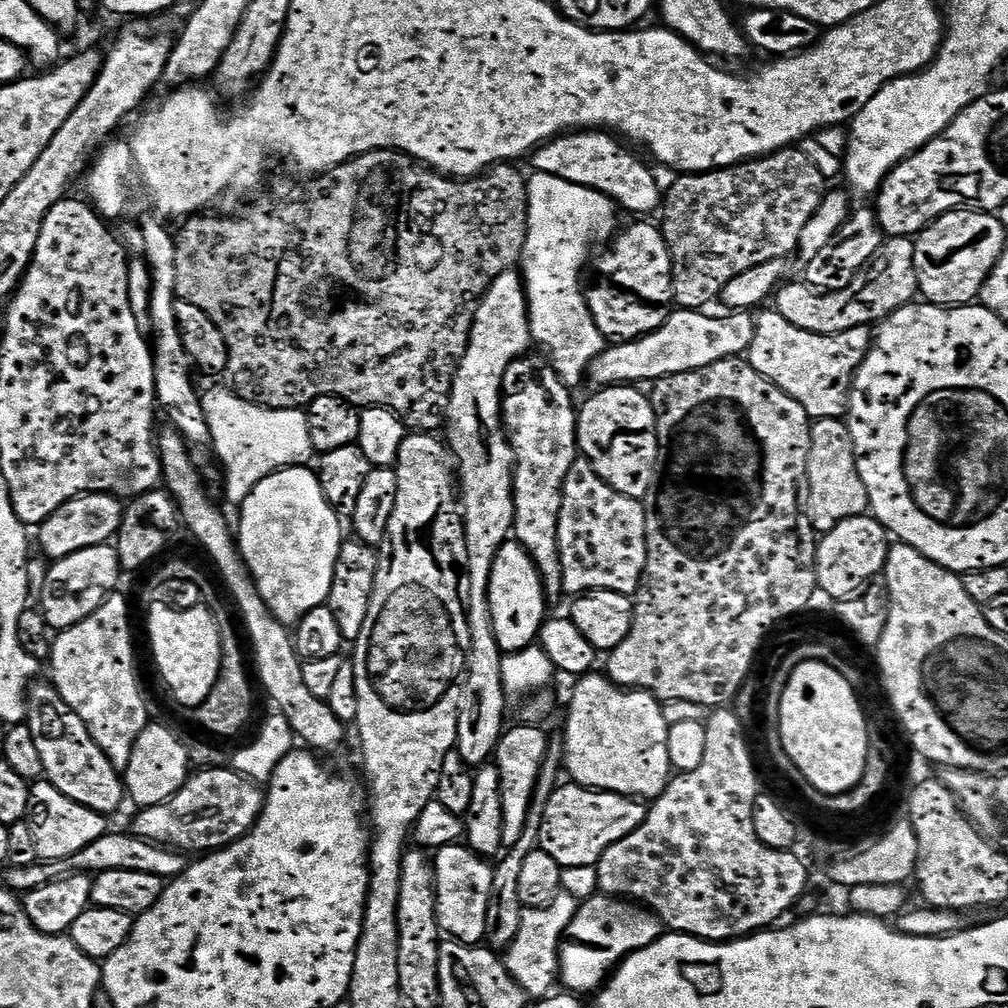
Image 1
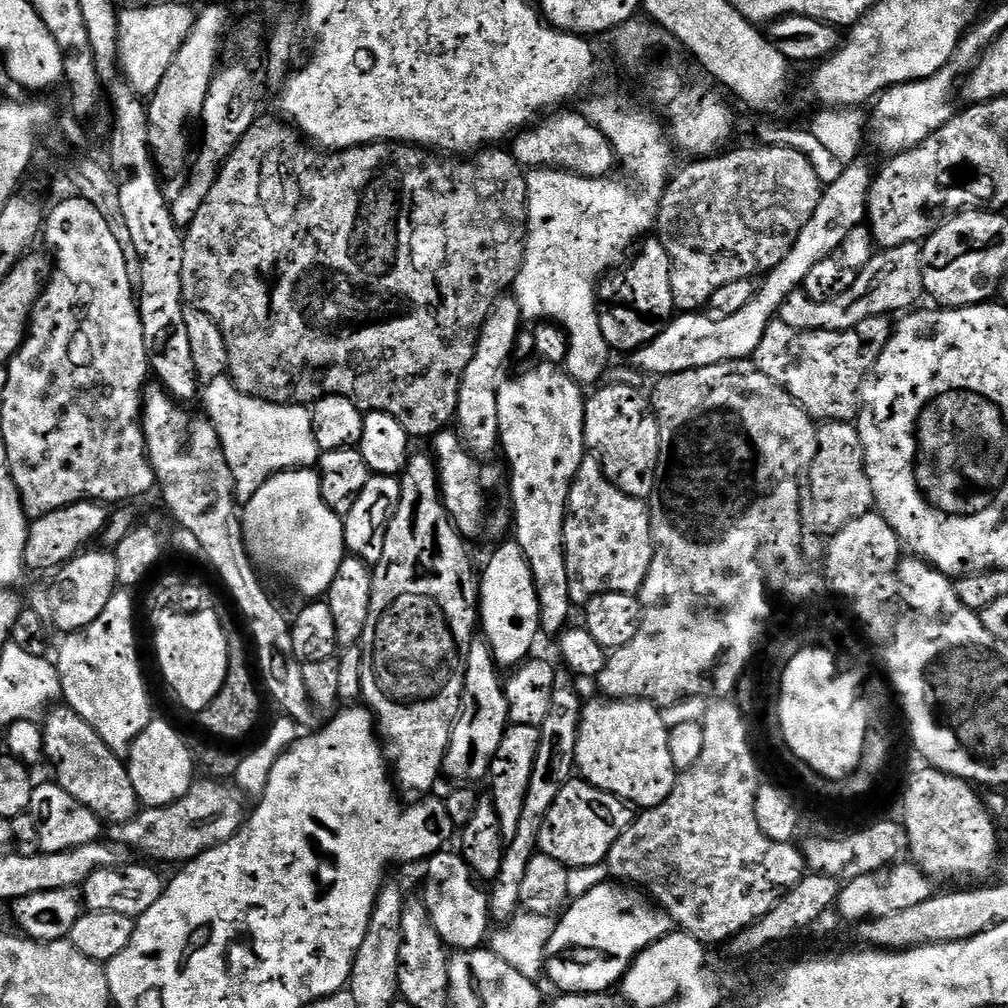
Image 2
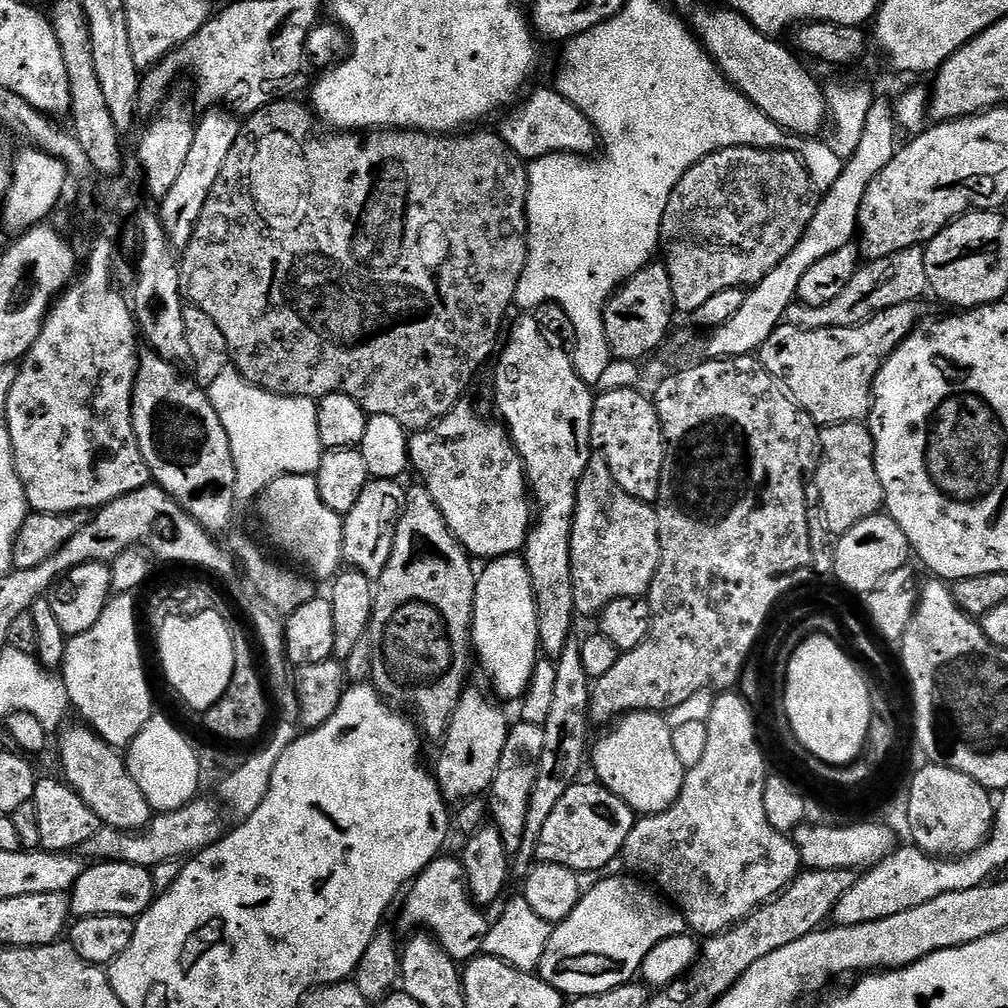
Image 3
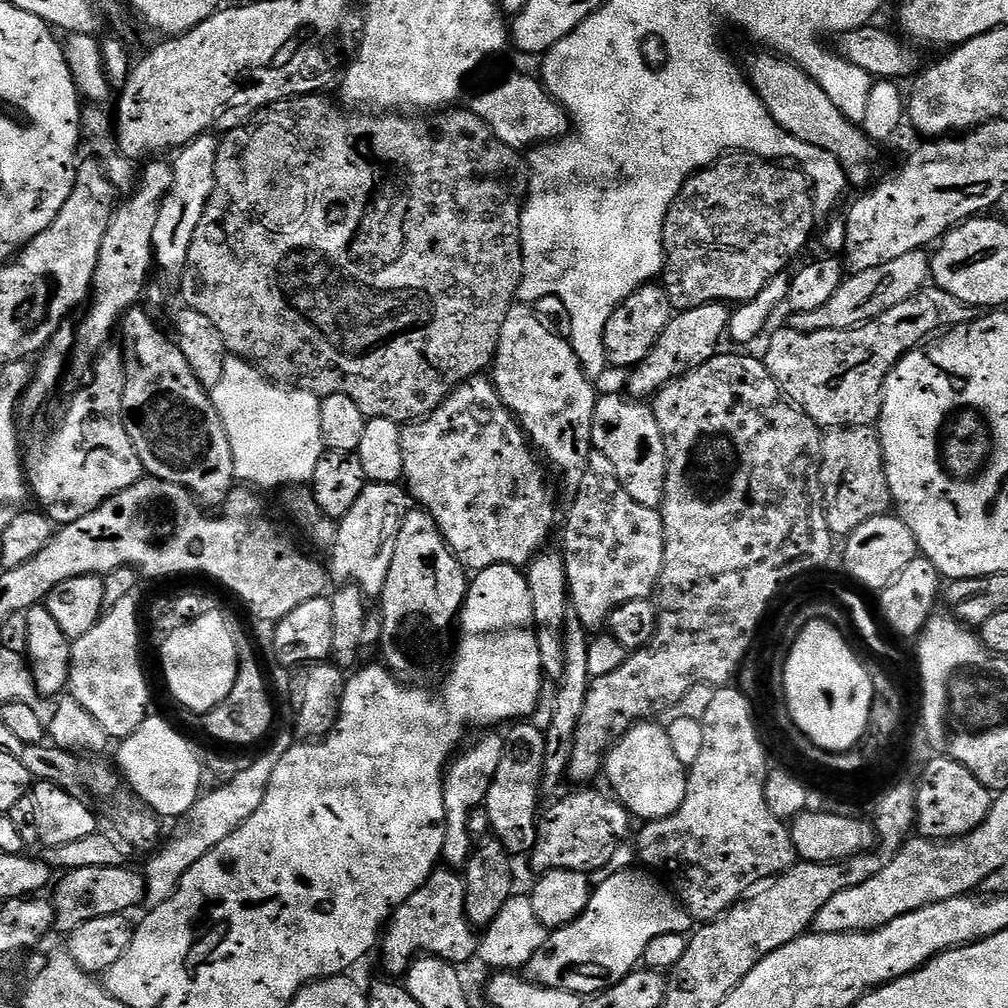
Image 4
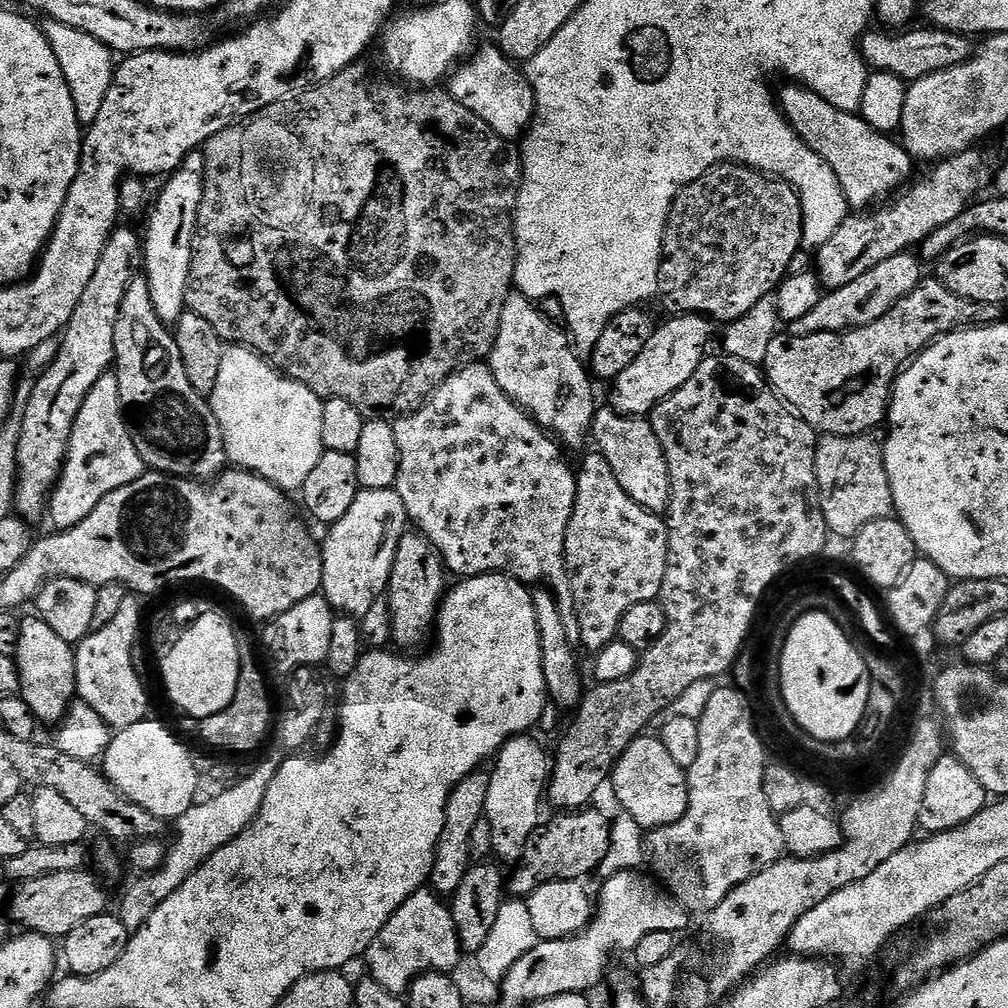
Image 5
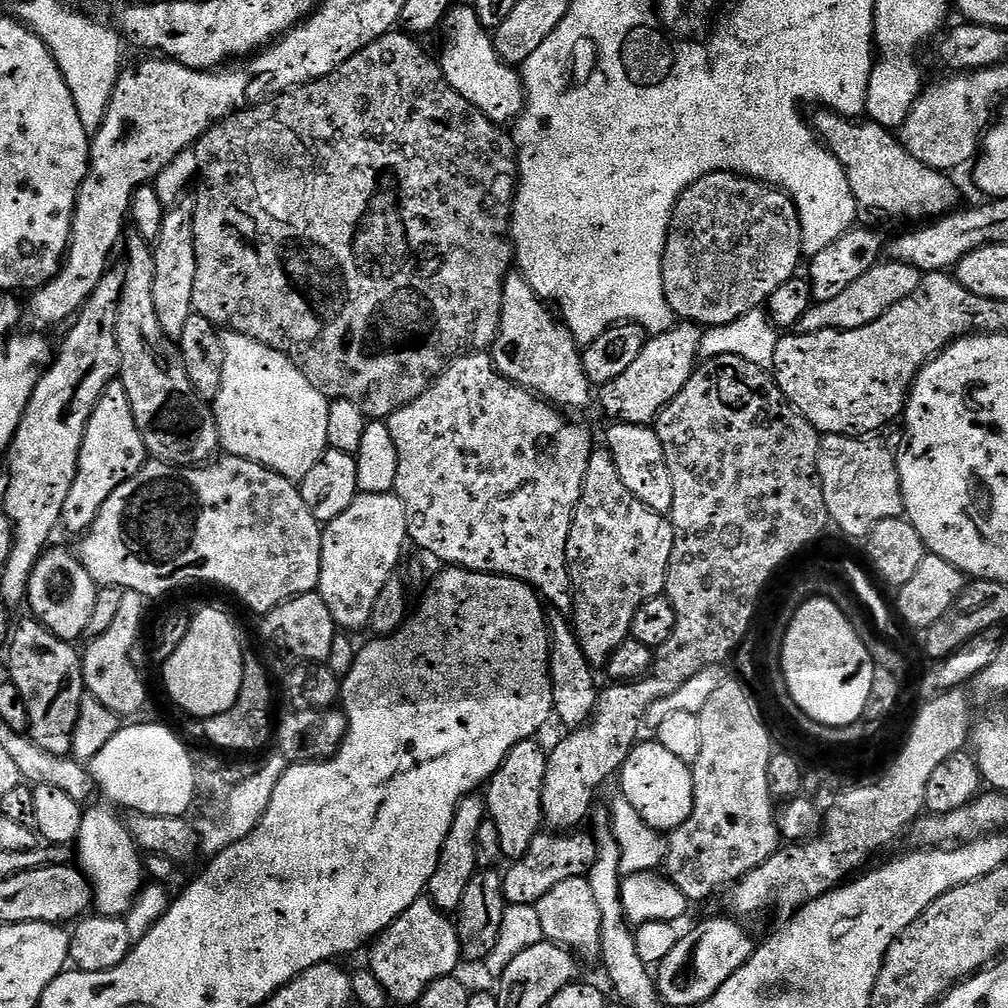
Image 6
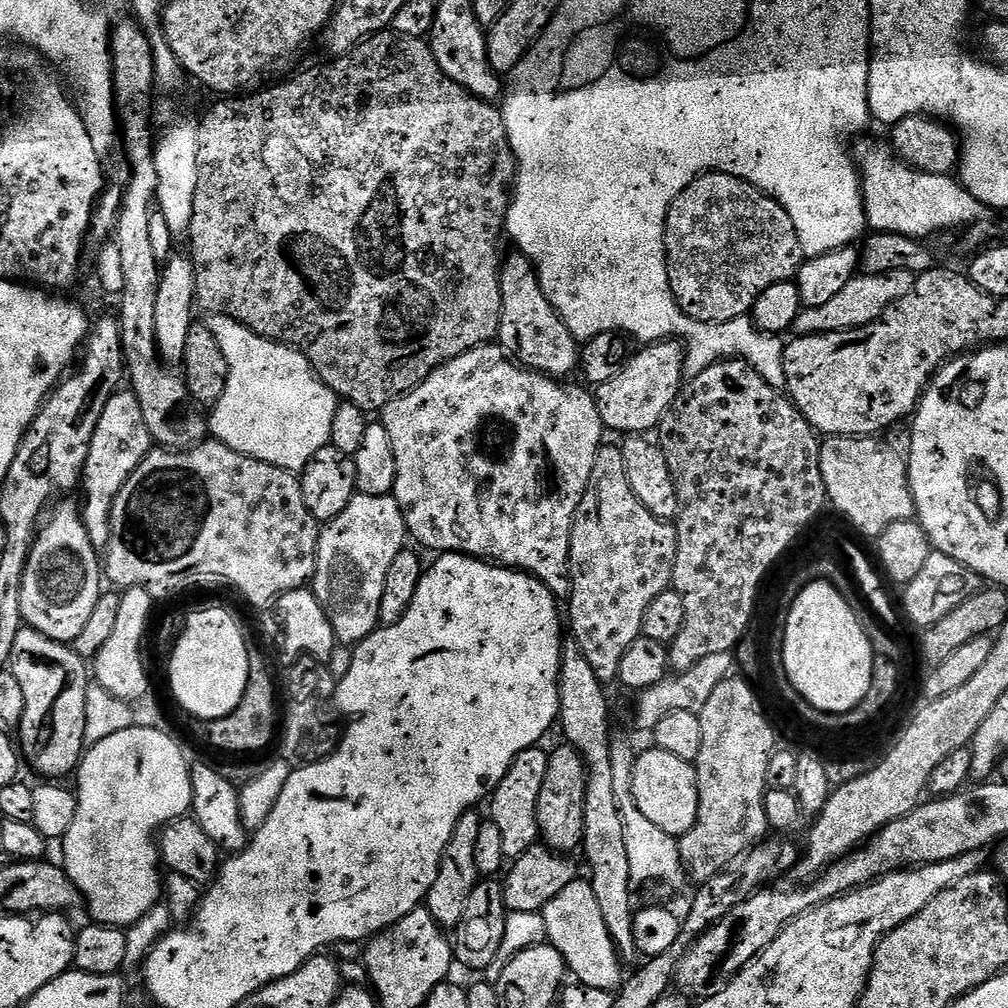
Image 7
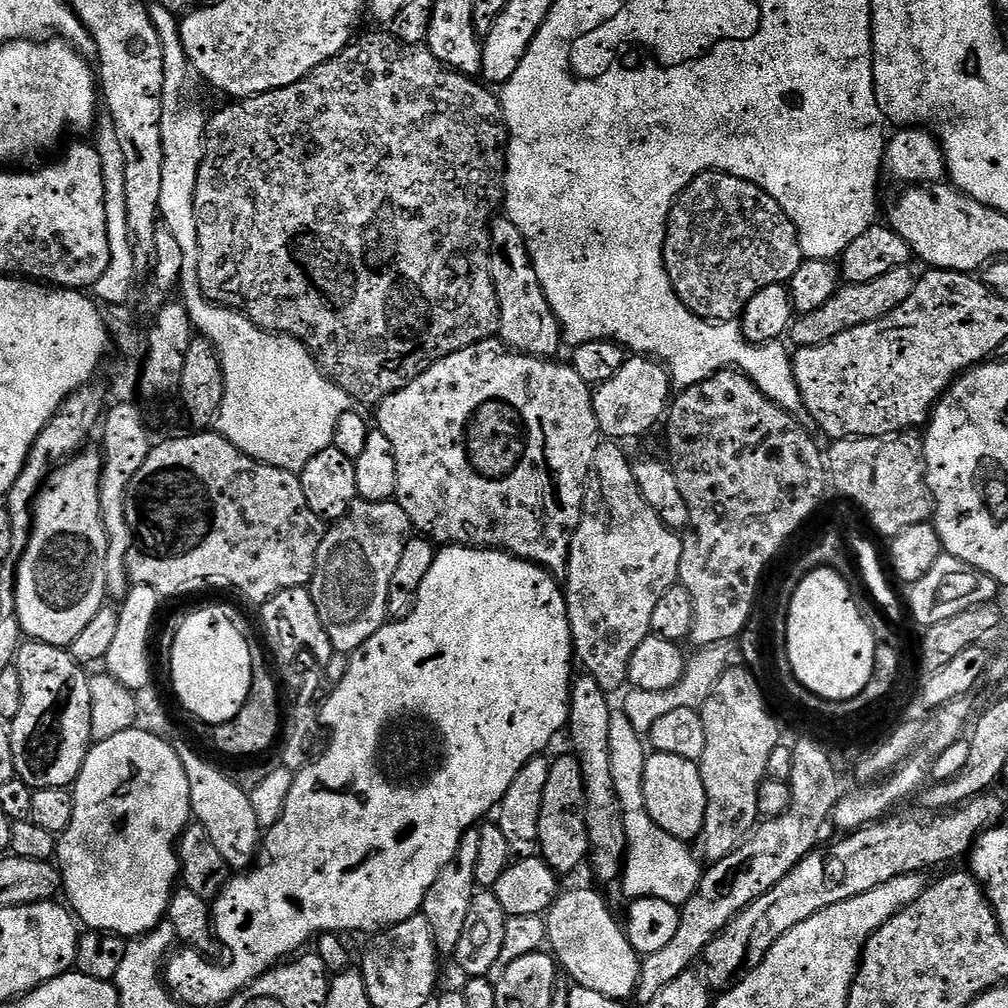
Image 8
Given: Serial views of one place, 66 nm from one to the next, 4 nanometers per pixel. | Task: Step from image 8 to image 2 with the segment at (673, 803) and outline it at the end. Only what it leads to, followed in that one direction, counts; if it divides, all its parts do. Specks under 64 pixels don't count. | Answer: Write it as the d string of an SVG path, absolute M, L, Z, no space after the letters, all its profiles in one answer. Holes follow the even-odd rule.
M589 699L584 706L578 730L576 772L587 784L606 790L637 809L666 802L678 773L674 758L670 758L669 729L660 717L661 709L646 700L599 699Z

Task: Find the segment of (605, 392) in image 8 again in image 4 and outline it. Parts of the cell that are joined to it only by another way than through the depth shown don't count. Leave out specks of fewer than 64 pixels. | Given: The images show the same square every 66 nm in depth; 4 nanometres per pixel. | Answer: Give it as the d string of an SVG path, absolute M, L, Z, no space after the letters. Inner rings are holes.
M718 302L703 304L685 312L677 311L666 330L662 330L662 338L658 338L654 350L650 350L643 362L631 369L627 395L632 398L655 397L672 380L686 375L692 368L702 366L707 360L713 360L718 354L719 348L716 347L719 346L720 339L725 339L732 322L732 313L733 309L727 303Z

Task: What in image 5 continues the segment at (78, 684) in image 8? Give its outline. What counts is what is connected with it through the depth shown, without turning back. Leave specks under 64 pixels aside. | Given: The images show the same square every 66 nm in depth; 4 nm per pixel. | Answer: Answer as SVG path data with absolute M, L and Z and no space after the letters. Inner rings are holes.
M39 614L25 615L20 622L20 637L14 649L14 659L20 672L19 691L41 725L59 725L68 707L77 699L76 653Z

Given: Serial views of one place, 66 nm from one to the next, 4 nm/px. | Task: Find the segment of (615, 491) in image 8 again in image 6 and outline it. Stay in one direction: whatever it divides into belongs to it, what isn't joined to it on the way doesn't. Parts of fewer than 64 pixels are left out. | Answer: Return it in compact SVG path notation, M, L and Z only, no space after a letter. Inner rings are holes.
M607 446L597 447L590 454L590 462L586 466L582 494L570 526L570 538L566 542L566 562L576 603L576 637L582 646L582 654L586 654L593 669L603 669L614 650L618 650L622 642L630 639L634 614L638 614L638 609L650 602L650 598L664 592L673 550L674 530L671 519L663 512L650 510L642 501L634 498L634 494L626 490L626 482L622 482L622 474L618 474L618 466L614 466L610 450Z

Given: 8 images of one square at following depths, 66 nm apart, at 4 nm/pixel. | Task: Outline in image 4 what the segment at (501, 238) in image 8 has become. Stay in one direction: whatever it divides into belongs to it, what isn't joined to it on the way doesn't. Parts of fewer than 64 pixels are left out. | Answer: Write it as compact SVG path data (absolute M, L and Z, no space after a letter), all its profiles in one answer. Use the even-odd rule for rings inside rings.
M517 302L506 314L496 358L490 365L490 379L505 408L519 420L533 449L550 468L552 463L553 473L556 471L564 475L569 489L575 490L580 487L594 451L592 427L598 391L578 362L571 343L565 337L563 340L558 333L551 332L536 310Z

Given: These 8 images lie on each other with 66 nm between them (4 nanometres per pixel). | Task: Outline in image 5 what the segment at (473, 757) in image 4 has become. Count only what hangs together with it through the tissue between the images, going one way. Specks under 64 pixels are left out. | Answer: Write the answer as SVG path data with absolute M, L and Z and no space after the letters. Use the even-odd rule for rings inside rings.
M473 770L450 794L446 806L446 822L442 830L440 845L436 847L436 861L432 867L430 884L437 893L455 894L458 886L462 886L462 878L466 878L469 868L474 863L470 834L474 834L474 826L484 819L486 794L490 790L491 775L484 770Z

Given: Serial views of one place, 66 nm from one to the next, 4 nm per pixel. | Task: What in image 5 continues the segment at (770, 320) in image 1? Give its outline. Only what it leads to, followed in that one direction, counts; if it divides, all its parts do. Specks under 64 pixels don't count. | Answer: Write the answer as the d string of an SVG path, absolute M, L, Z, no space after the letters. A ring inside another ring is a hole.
M928 278L919 284L902 302L898 302L878 322L870 322L861 328L849 328L846 332L819 332L809 336L778 334L770 342L763 362L764 375L772 388L786 401L793 412L800 415L817 433L830 436L863 436L885 423L888 405L892 398L892 386L906 365L915 360L933 340L946 332L954 332L965 326L994 324L1001 319L1001 305L983 304L962 298L950 291L939 279Z

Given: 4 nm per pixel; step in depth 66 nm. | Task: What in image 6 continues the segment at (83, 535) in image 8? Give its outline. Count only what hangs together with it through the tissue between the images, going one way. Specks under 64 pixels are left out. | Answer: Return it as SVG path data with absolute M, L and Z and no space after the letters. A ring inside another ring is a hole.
M49 547L38 566L34 566L26 604L32 607L31 615L45 624L55 636L76 642L79 636L87 633L90 614L94 614L98 586L75 551L67 552L64 548L56 547Z

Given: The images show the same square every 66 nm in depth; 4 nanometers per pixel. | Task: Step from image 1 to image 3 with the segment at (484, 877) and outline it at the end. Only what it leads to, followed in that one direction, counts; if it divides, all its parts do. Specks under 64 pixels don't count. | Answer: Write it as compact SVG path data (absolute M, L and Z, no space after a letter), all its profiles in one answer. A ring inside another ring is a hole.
M444 854L430 862L430 866L426 866L412 881L403 900L405 922L416 928L412 930L423 930L435 936L452 960L467 962L484 952L490 920L472 903L472 897L468 895L468 879L464 876L464 866L459 859L451 860L448 854Z

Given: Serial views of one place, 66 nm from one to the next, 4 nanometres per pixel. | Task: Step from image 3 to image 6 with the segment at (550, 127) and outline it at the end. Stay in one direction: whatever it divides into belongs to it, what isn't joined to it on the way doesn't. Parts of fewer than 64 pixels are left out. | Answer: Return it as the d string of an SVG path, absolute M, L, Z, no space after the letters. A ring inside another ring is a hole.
M457 3L448 12L447 28L448 33L444 36L444 49L441 50L440 56L438 55L438 63L446 82L450 82L450 86L454 86L454 90L458 90L458 94L462 94L462 98L466 98L466 102L470 102L470 106L482 110L482 114L486 114L486 118L490 118L490 122L508 126L519 120L525 101L523 75L513 65L502 62L494 43L493 33L484 28L482 22L478 22L475 7L471 3Z

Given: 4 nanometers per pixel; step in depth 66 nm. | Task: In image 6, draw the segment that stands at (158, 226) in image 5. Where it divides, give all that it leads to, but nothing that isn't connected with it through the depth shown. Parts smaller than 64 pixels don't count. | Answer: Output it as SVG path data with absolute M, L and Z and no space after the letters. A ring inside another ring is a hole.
M186 206L169 207L164 213L159 240L155 241L156 270L154 272L154 310L162 330L174 342L182 338L186 322L193 316L192 299L194 298L194 230L192 229L192 208Z

